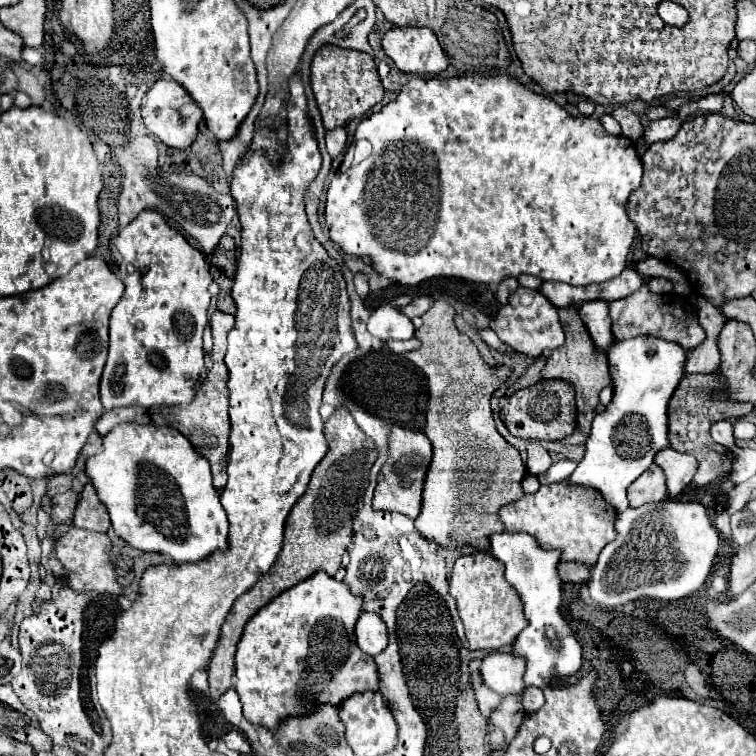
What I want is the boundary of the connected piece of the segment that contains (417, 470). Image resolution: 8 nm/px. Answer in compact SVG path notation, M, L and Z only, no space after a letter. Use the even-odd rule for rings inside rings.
M394 426L390 432L390 454L378 474L378 486L374 492L374 510L400 512L408 518L418 518L422 510L422 490L426 482L426 470L432 458L432 444L424 432Z

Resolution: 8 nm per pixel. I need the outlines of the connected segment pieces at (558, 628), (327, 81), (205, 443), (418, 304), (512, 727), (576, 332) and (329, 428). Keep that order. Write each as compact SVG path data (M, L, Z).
M500 532L490 536L490 552L496 560L504 562L506 566L506 580L518 590L524 602L524 614L528 618L528 626L520 632L514 642L514 652L524 656L528 666L524 674L526 686L544 688L552 682L554 676L572 676L580 670L582 662L582 646L574 638L570 626L560 614L562 590L558 578L558 550L540 550L536 540L530 534L510 534Z
M336 46L320 48L312 60L310 82L326 130L342 128L350 120L366 116L384 98L384 88L380 84L372 56L356 50L344 50Z
M216 310L210 316L210 328L212 328L212 336L214 336L214 348L212 348L212 366L208 368L208 376L202 382L196 398L186 404L186 406L160 406L160 408L150 408L150 420L156 426L170 426L174 430L178 430L180 434L184 434L190 444L196 448L198 454L204 454L206 460L210 460L210 468L212 468L212 480L214 480L214 488L222 490L226 486L226 464L228 464L228 434L230 434L230 422L228 422L228 370L224 364L224 354L226 354L226 336L234 326L234 316Z
M420 296L420 298L414 298L408 306L404 306L404 308L400 308L408 318L414 318L414 316L422 316L428 308L430 308L430 304L432 304L432 300L428 298L428 296Z
M506 696L502 698L502 704L496 708L496 712L490 716L490 724L496 728L502 728L504 732L504 744L506 746L518 732L518 726L522 724L524 718L524 708L522 708L522 696Z
M576 304L560 308L558 312L560 312L562 328L566 332L566 344L562 348L542 352L542 356L546 360L546 366L542 370L542 378L558 378L558 380L566 380L566 382L574 384L574 388L576 388L576 406L578 406L578 428L576 430L580 430L584 434L590 434L590 424L592 424L592 418L596 416L594 410L598 406L598 392L610 384L608 358L606 358L606 352L602 352L594 346L584 322L580 320Z
M340 406L330 416L330 420L324 424L324 434L328 440L328 454L322 458L322 462L314 468L312 480L302 494L302 498L294 504L288 520L286 520L286 532L284 532L284 546L276 558L276 564L248 590L244 592L232 606L218 640L218 646L212 654L212 660L208 664L208 682L210 682L210 696L220 698L230 686L234 676L234 654L236 644L240 642L242 630L246 622L272 598L288 590L290 586L306 580L318 570L324 570L326 574L334 576L340 568L340 558L346 552L348 544L352 542L354 530L352 522L358 512L358 504L362 500L364 482L368 480L370 468L376 460L378 450L374 450L374 442L366 438L366 434L360 430L358 424L354 424L352 414Z

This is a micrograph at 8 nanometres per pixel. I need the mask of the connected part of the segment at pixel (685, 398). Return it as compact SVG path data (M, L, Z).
M714 372L712 374L686 374L678 384L670 406L668 406L668 440L670 446L678 452L692 454L698 460L698 472L692 480L694 486L706 486L708 482L726 478L732 470L732 452L722 448L710 438L710 426L718 420L736 420L746 416L752 406L750 402L722 402L722 398L706 398L706 390L714 386Z

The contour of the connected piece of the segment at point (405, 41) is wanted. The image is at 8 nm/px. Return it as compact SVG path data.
M392 28L384 34L382 48L406 74L440 74L448 68L448 58L430 28Z

